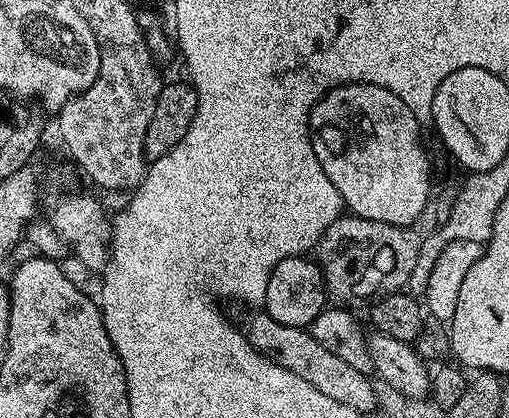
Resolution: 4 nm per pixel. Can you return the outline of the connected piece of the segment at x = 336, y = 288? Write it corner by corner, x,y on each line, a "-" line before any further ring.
354,214
338,216
317,245
317,263
323,272
328,297
336,305
355,310
359,300
370,301
406,289
413,266
417,266
420,242
420,237
411,231
410,227
398,228

